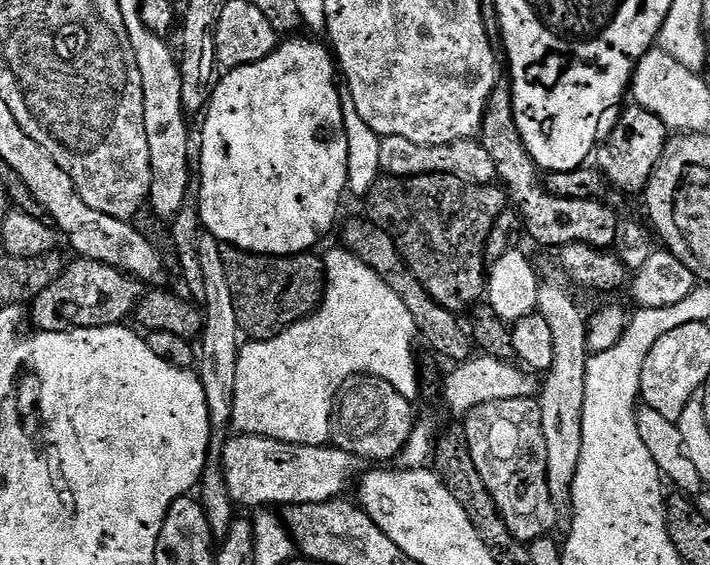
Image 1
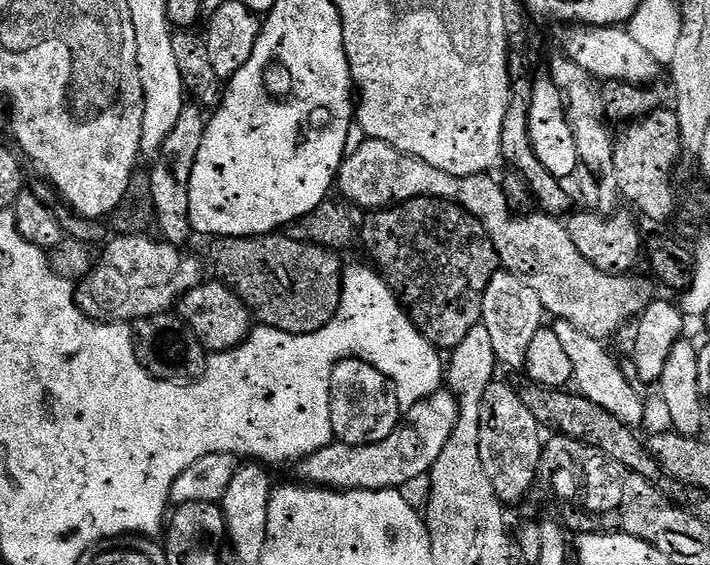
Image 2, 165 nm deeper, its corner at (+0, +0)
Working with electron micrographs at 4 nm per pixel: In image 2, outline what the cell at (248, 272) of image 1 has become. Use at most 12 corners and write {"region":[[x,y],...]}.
{"region":[[286,234],[230,236],[215,275],[263,327],[336,317],[345,265]]}

